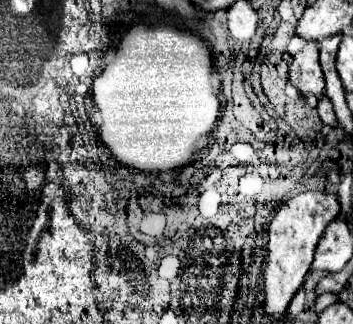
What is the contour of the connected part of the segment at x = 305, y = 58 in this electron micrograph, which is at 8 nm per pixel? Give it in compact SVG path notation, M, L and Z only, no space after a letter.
M307 42L301 52L293 56L293 62L289 66L289 78L299 88L301 94L313 92L315 96L323 94L325 80L323 70L319 66L319 44Z

